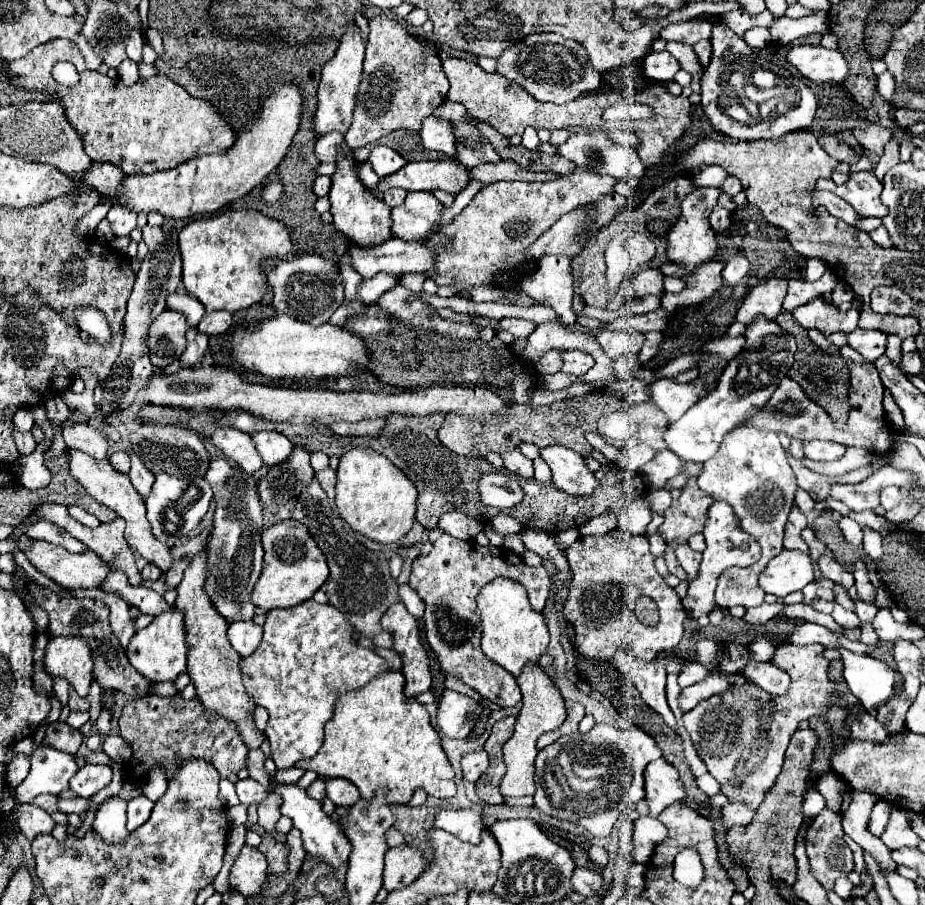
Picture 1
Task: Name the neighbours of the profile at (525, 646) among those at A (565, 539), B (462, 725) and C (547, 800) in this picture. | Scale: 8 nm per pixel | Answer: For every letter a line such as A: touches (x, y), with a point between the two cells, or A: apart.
A: apart
B: apart
C: apart

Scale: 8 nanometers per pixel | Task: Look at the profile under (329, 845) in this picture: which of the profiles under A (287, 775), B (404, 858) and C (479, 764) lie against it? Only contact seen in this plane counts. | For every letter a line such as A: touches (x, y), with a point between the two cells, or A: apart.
A: touches (282, 782)
B: apart
C: apart

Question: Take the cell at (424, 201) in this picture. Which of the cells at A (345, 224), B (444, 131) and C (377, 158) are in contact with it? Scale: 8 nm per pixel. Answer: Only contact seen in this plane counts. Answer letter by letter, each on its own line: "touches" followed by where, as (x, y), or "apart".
A: touches (391, 222)
B: apart
C: apart

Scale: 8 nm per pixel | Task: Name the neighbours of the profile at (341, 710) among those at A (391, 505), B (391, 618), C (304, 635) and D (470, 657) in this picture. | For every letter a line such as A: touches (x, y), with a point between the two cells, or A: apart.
A: apart
B: touches (403, 686)
C: touches (332, 714)
D: apart

